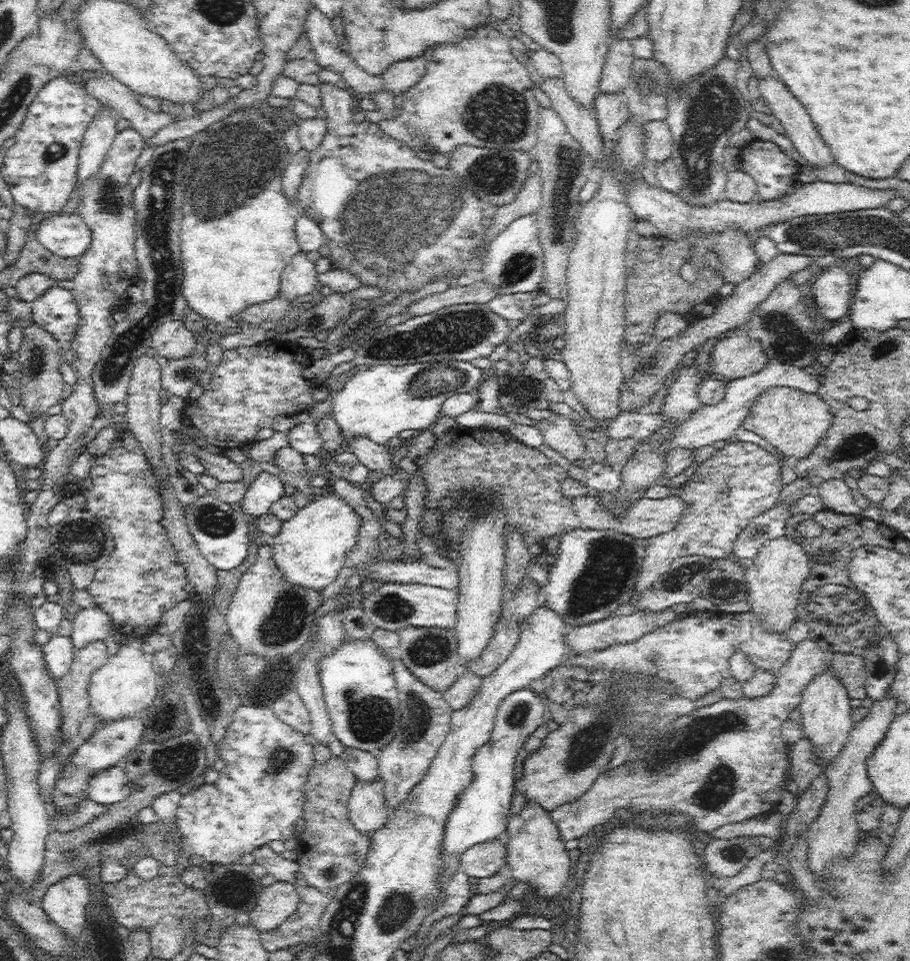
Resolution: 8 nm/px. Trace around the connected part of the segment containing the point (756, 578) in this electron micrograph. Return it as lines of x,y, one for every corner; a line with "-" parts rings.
785,536
768,540
758,552
752,566
745,570
748,586
747,602
769,632
784,632
794,624
802,595
802,586
808,580
812,564
800,543

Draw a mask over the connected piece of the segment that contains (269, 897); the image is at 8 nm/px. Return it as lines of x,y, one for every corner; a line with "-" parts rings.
276,881
263,887
255,906
248,912
248,924
260,934
274,930
297,909
299,900
293,883

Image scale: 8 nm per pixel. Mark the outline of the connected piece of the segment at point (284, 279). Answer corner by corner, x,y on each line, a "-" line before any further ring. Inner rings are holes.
304,251
294,254
290,264
282,271
280,278
280,292
278,295
286,297
290,302
296,302
300,296
310,294
318,288
318,272
312,261

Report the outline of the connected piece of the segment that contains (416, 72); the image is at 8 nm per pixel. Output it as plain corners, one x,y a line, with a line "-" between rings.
423,54
413,60
394,62
386,71
382,72
383,90
393,95
406,93
412,89
426,73
427,61

